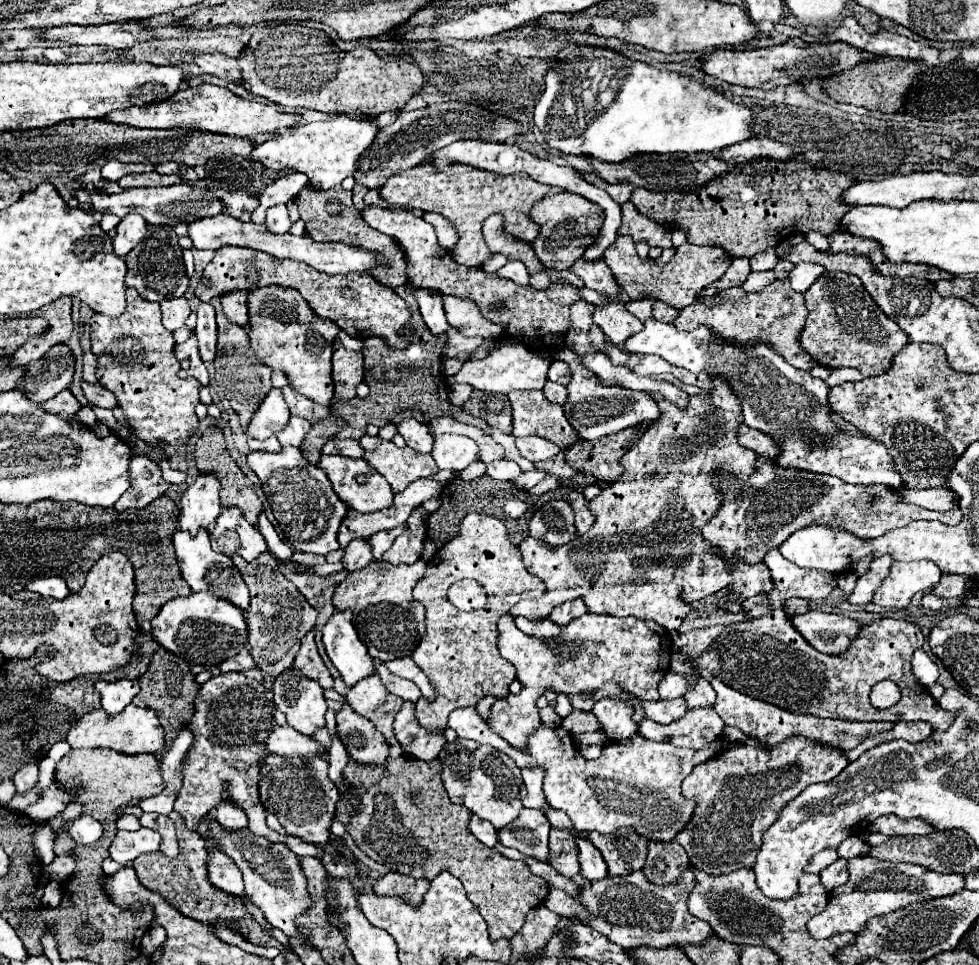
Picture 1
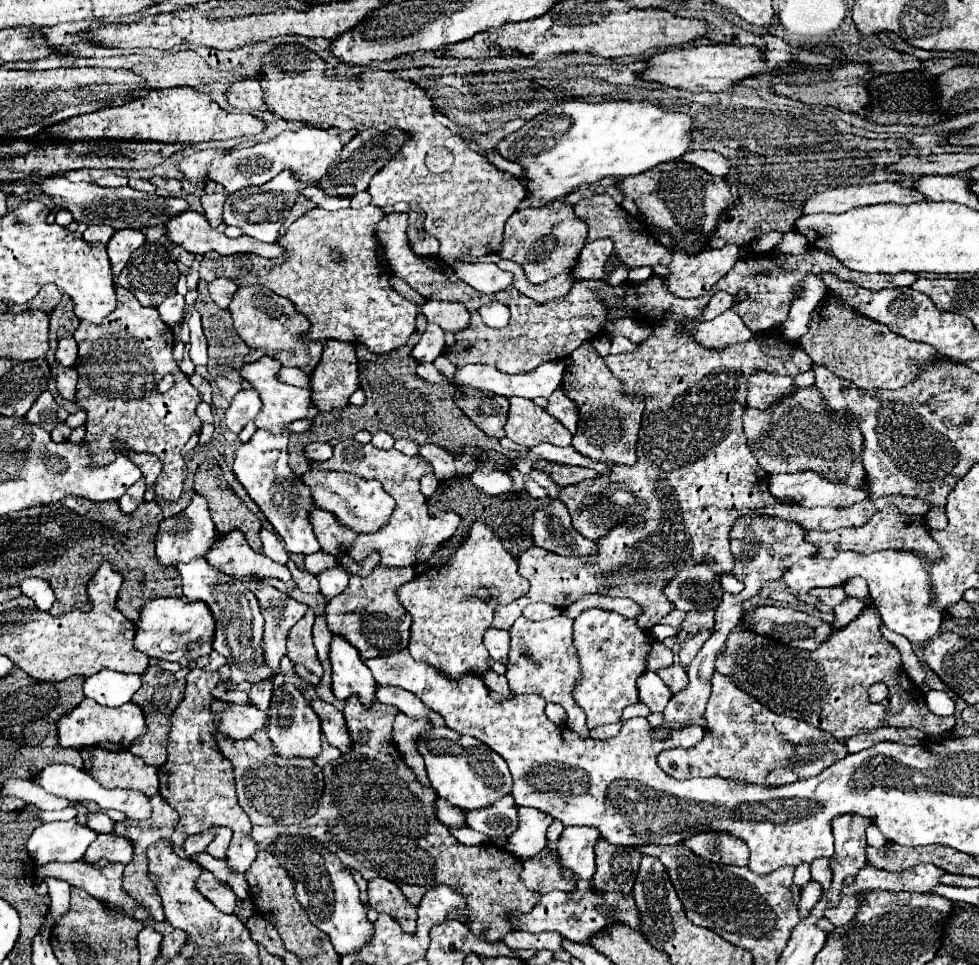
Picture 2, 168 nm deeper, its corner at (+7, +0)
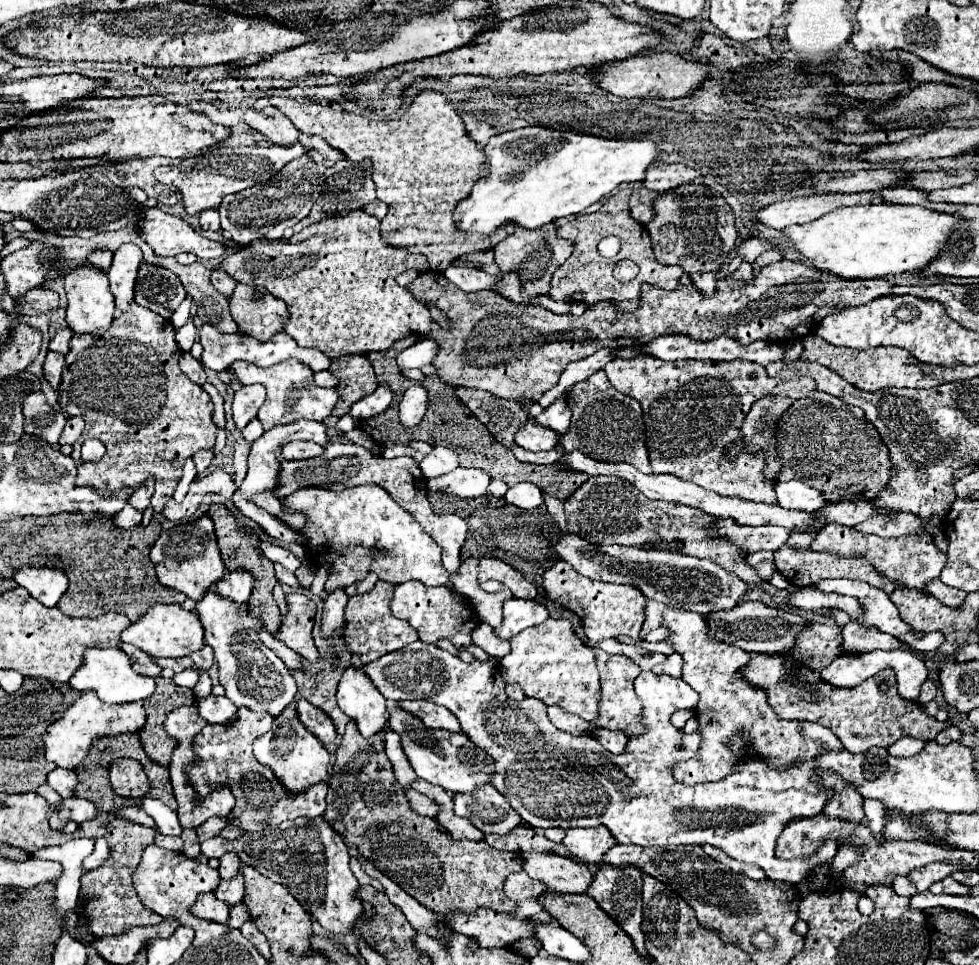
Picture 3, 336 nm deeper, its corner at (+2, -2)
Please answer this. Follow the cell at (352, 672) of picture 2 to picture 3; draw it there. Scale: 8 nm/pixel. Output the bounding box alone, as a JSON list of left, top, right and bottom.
[338,665,386,737]

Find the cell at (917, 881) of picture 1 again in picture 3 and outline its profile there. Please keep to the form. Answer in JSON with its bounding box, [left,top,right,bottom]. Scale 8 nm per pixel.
[908,863,962,893]

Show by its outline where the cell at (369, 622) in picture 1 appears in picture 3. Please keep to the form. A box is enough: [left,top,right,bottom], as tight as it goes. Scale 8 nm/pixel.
[342,583,418,665]

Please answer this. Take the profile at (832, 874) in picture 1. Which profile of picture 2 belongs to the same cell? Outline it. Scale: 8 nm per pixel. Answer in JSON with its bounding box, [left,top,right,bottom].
[799,881,821,919]

